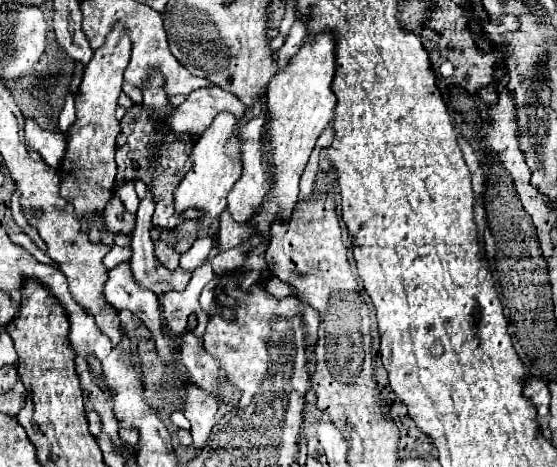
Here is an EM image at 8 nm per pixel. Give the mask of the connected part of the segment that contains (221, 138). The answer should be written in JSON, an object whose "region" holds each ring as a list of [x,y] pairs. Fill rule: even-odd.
{"region":[[[220,112],[214,118],[212,126],[198,138],[198,142],[190,154],[192,168],[180,180],[180,184],[174,192],[174,200],[176,200],[176,212],[186,212],[188,208],[200,208],[200,210],[204,210],[204,218],[196,220],[196,222],[186,220],[186,224],[182,224],[182,228],[174,230],[176,238],[204,232],[206,228],[210,228],[212,220],[226,208],[226,196],[242,176],[242,162],[230,158],[224,148],[226,142],[234,136],[234,126],[236,126],[236,118],[230,112]]]}

